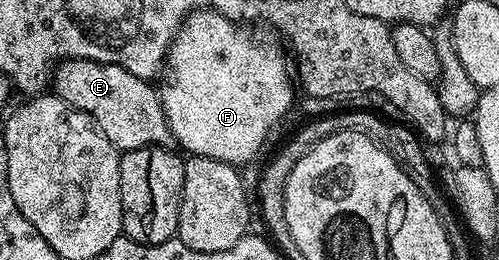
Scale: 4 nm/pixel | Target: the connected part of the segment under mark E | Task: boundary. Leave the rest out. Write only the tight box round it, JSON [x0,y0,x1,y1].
[50,58,172,152]

